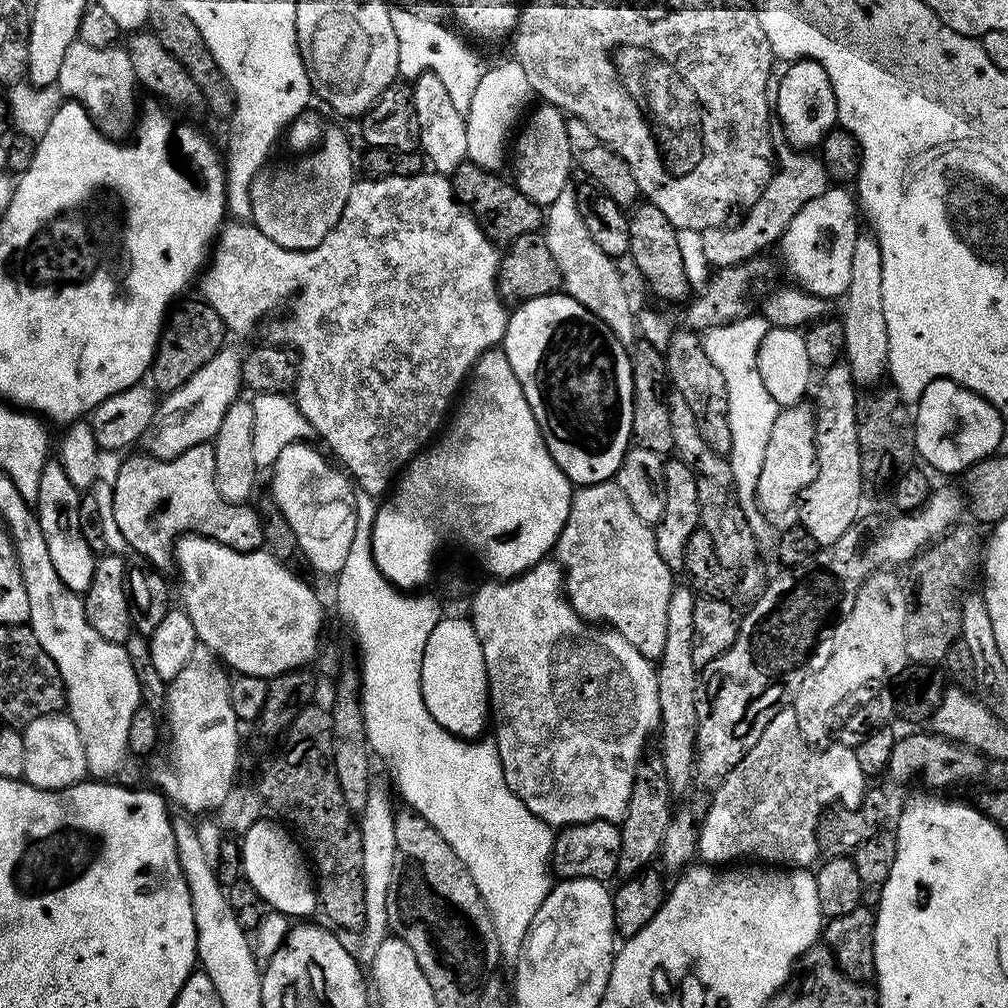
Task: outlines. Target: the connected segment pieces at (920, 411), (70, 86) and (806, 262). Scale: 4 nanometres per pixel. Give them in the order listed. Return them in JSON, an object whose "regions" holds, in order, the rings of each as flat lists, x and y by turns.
{"regions":[[[931,380,922,390,920,399,914,404,914,423,916,425,916,449,915,455,929,469,937,468,940,472,963,473,965,468,976,464,979,460,986,460,997,451,1000,439,1004,436,1005,417,990,402,986,402,984,397,968,388,963,388,960,384,955,384,953,380]],[[76,39,62,58,62,70,58,70,56,84,68,95,65,97,69,101,81,104,85,108,93,124,109,138,119,137,119,132,126,131,128,127,129,131,137,119,138,81,134,74,134,66,130,66,127,47,95,48,86,46,86,42]],[[830,186,818,198,806,202,789,222,782,237,784,268,793,276,795,287,825,298,843,297,850,286,850,262,858,225,858,204,844,186]]]}

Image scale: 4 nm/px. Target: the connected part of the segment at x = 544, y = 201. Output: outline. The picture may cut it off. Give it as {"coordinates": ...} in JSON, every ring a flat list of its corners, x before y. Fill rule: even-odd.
{"coordinates":[[547,102,537,103,537,108,532,113,527,113,522,127,515,133,514,148,516,144,516,153,511,153,510,164,512,160,512,172,516,189,526,198,530,198,534,203,541,206,547,206,562,194,562,190,569,187,568,180,574,173,572,155,570,154,570,137,566,135,566,122,568,116,560,109]]}

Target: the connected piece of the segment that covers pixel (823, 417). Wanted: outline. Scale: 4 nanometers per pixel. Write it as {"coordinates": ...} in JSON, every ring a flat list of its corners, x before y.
{"coordinates":[[847,362,823,369,821,376,824,377,821,378,820,385,818,385,818,380,814,388,814,396,816,392,814,411,816,414,817,476,799,492,794,512,800,515,799,527,810,530,810,535,813,536,818,546,827,546,838,542,838,538,842,538,842,534,846,534,846,530,850,530,850,526,857,523,859,516,856,515,860,512,860,500,862,501,864,492,859,462,858,422,856,421,858,385,852,378,852,371]]}

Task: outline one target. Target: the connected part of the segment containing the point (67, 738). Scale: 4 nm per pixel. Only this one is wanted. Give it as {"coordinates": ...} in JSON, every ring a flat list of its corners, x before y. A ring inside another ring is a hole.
{"coordinates":[[51,712,48,716,34,718,34,722,23,725,22,731,26,742,24,780,27,783,33,784,35,788,58,790,79,784,88,776,82,734,78,734,78,726,74,726,67,714]]}

